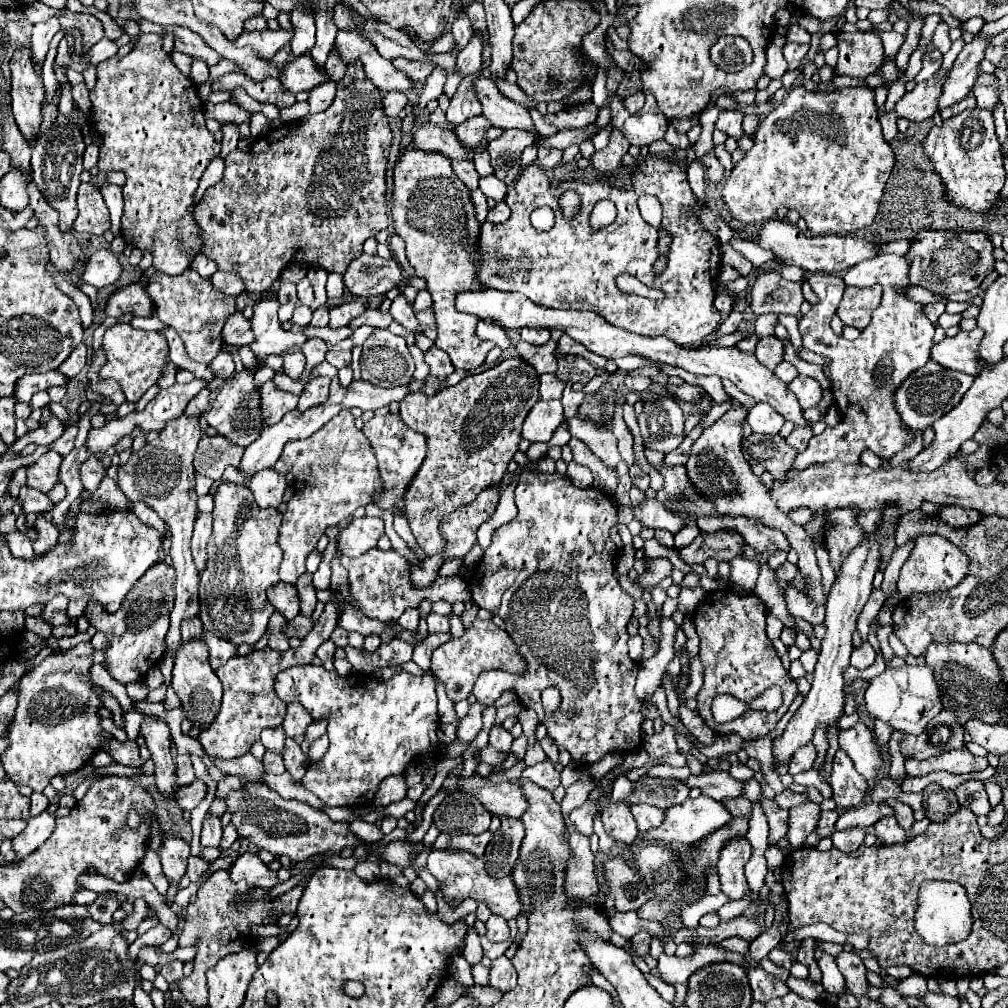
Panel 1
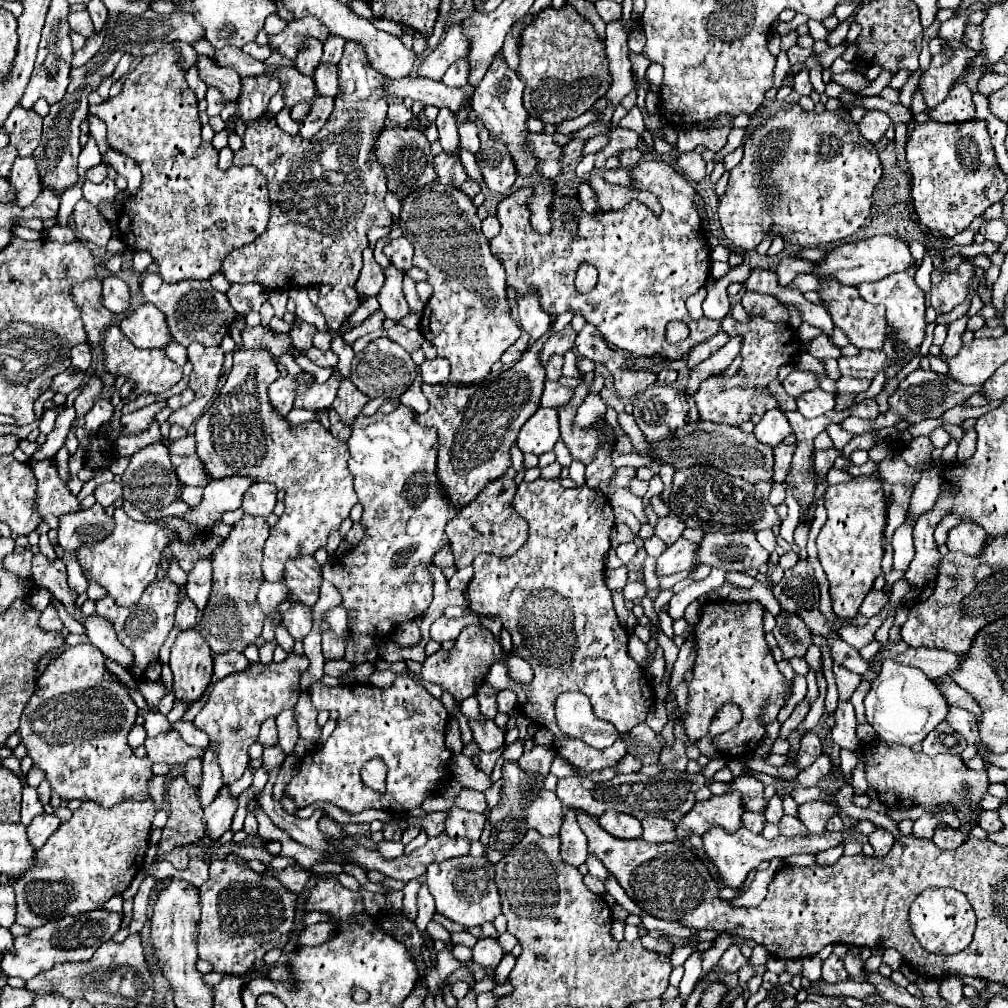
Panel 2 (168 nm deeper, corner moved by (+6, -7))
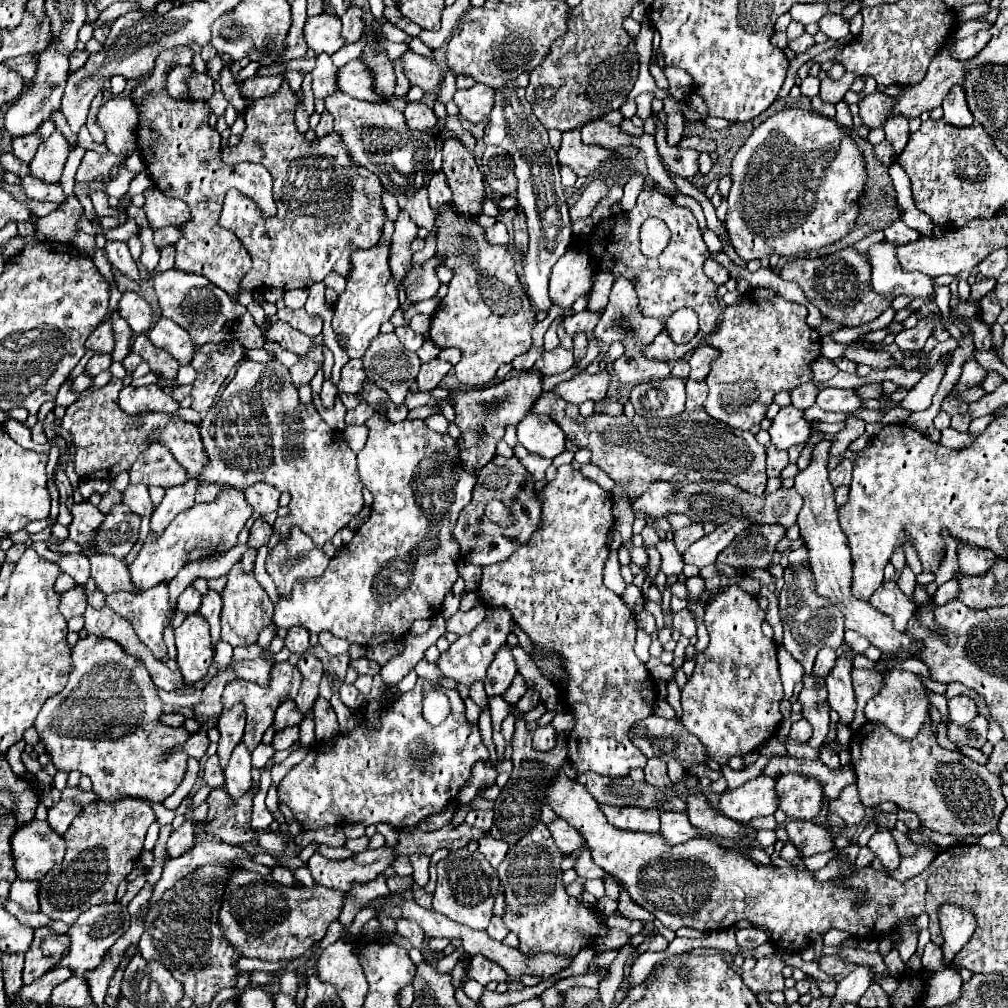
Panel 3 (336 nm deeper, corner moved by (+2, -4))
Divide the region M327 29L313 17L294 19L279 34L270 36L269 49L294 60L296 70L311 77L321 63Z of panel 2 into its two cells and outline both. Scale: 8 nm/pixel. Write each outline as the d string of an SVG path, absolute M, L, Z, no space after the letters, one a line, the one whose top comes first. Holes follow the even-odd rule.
M316 18L294 19L282 32L269 37L268 46L271 51L277 50L284 58L294 60L307 38L313 37L314 40L324 43L328 35L327 29L324 29Z
M313 37L307 38L294 59L296 70L311 77L312 73L315 73L316 66L321 63L322 53L323 43L314 40Z

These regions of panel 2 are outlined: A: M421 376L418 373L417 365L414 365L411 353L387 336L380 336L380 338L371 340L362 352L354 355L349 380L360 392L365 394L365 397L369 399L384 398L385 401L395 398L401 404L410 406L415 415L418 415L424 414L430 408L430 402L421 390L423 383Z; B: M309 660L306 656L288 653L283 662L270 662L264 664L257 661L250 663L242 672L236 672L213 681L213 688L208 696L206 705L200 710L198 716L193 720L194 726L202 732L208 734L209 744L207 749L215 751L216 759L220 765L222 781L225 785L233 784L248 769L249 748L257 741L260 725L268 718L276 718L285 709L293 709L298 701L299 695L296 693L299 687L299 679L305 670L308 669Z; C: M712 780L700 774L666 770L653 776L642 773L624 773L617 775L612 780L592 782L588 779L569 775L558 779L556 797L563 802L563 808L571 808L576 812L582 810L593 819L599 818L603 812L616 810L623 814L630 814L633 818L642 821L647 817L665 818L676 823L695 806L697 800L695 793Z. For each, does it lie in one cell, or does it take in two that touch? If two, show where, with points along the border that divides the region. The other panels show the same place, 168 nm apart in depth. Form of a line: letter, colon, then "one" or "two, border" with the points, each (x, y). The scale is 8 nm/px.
A: two, border (417, 372), (411, 384), (398, 399)
B: one
C: one

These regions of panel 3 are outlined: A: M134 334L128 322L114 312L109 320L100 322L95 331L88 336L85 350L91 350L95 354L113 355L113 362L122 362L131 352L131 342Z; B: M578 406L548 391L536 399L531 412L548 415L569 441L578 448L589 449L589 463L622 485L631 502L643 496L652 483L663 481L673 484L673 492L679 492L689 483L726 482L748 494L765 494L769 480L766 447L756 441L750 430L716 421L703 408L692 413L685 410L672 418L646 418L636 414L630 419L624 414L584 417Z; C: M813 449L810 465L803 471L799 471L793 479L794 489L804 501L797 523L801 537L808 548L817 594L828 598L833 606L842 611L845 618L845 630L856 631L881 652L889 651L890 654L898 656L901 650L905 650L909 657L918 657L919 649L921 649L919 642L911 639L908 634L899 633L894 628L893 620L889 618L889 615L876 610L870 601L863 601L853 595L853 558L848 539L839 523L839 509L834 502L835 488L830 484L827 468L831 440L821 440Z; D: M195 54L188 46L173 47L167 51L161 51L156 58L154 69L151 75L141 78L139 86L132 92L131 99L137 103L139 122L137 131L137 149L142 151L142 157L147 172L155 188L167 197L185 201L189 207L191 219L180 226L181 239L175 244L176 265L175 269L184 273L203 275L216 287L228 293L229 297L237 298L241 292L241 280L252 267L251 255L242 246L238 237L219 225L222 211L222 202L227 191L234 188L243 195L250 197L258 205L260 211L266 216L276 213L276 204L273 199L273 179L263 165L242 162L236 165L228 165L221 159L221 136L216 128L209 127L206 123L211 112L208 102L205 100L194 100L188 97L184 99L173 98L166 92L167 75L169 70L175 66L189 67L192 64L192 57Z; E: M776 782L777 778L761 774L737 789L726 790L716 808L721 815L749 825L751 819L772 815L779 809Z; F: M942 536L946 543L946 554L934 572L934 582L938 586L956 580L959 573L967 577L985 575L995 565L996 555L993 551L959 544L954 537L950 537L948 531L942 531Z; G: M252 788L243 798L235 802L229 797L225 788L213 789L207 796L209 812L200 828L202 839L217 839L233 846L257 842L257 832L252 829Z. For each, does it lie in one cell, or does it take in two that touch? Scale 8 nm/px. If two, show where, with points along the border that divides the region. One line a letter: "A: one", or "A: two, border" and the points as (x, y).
A: two, border (108, 321), (112, 324), (114, 338), (114, 346), (111, 352)
B: one
C: one
D: one
E: one
F: two, border (960, 544), (956, 550), (960, 572)
G: one

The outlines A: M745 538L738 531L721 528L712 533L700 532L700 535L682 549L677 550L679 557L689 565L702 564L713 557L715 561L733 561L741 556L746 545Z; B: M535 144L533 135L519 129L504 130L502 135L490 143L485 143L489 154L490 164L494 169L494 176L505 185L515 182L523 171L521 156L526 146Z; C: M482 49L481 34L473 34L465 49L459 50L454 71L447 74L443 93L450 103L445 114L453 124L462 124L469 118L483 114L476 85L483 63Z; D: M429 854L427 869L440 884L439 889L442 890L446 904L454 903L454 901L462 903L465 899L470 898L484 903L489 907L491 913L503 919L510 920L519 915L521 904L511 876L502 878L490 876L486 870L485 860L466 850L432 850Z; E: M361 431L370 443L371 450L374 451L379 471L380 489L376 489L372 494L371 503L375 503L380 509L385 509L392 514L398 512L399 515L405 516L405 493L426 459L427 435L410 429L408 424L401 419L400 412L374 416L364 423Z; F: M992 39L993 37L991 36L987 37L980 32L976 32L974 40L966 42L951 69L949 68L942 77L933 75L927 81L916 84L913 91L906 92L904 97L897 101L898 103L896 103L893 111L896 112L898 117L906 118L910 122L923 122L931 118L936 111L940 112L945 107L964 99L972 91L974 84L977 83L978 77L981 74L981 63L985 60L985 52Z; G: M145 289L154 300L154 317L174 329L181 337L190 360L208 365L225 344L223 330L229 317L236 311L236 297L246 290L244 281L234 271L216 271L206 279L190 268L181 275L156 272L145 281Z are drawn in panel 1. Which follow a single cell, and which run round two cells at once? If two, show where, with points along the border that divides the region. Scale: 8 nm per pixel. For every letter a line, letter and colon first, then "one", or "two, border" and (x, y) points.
A: one
B: one
C: two, border (477, 77), (474, 74), (467, 75), (457, 86), (451, 100)
D: one
E: one
F: two, border (951, 69), (945, 78), (944, 86), (938, 98), (937, 110)
G: two, border (209, 278), (216, 288), (226, 295), (232, 295), (235, 298)

